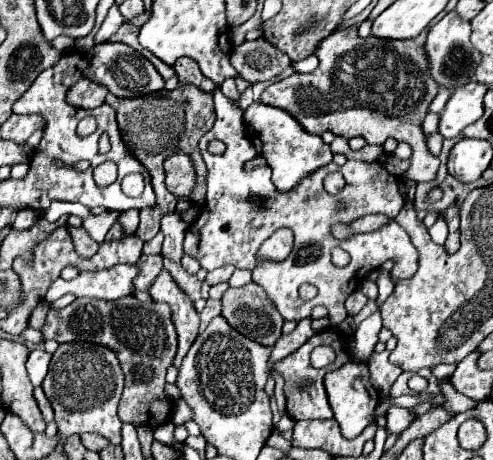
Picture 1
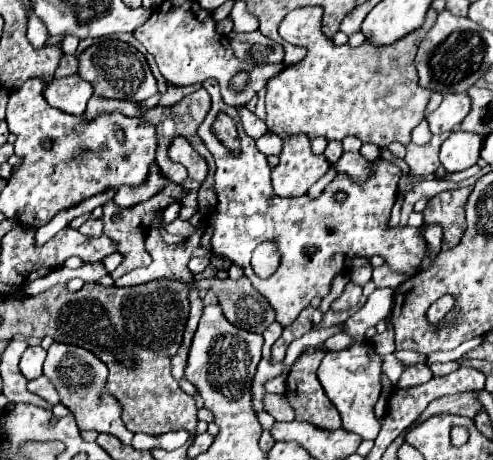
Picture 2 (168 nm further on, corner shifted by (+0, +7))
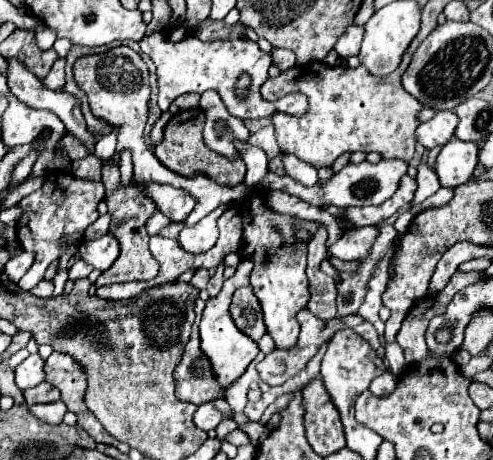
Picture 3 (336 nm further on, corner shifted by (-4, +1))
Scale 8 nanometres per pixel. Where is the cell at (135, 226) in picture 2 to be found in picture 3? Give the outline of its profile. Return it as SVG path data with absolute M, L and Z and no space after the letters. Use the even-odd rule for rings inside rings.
M105 162L103 164L103 182L107 188L107 196L105 202L109 206L109 214L111 214L111 228L109 234L113 234L121 246L121 254L119 258L113 262L113 266L109 270L105 270L99 278L97 278L97 286L107 286L113 282L129 282L129 280L151 280L157 270L159 264L157 260L151 256L149 246L149 234L147 234L147 220L151 218L153 212L157 212L157 206L153 202L149 202L149 198L145 198L137 186L131 182L129 186L121 186L121 176L119 176L119 166Z

